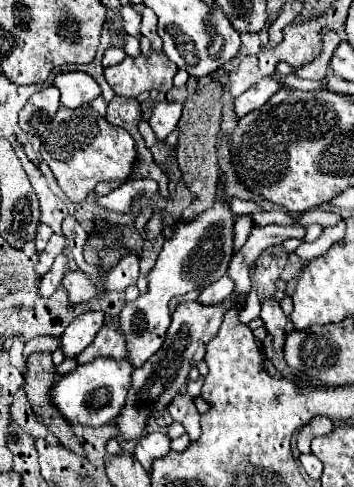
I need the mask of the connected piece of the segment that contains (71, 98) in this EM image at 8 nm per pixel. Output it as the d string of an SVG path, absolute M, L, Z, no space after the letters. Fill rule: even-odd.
M81 71L57 73L53 83L61 91L61 105L69 109L77 109L83 103L93 101L101 95L101 87L97 85L97 81Z

